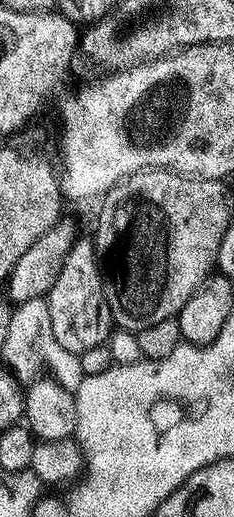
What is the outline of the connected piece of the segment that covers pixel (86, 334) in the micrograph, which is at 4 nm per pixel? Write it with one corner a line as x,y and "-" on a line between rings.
79,239
71,248
52,290
48,293
48,307
48,330
54,335
56,342
64,346
64,350
81,354
84,350
92,350
92,346
100,346
109,341
112,321
106,301
104,272
89,239

